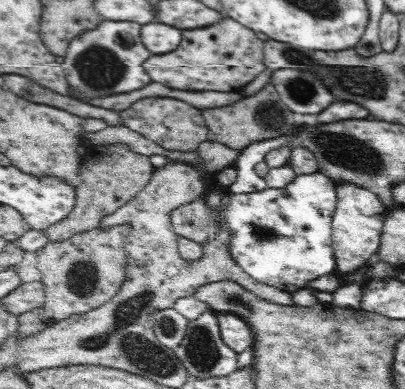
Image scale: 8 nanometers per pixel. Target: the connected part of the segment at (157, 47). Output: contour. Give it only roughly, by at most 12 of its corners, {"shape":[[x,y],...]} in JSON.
{"shape":[[144,24],[141,38],[151,54],[174,51],[183,29]]}

